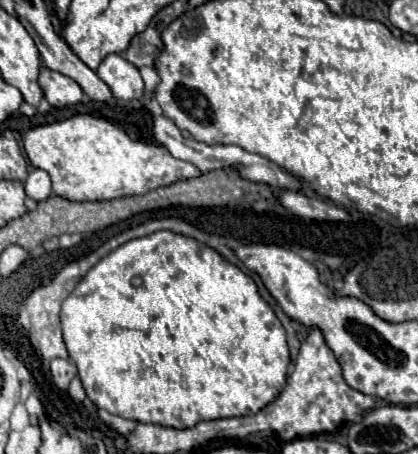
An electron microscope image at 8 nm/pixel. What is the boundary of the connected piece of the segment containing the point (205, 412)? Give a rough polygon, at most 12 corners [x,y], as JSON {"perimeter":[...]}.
{"perimeter":[[196,239],[62,303],[88,399],[188,429],[282,391],[286,331]]}

